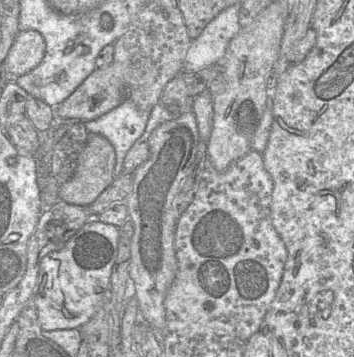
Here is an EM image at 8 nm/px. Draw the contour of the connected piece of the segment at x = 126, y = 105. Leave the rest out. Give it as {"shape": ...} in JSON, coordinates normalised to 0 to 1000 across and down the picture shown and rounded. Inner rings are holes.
{"shape":[[[350,280],[285,328],[237,342],[251,373],[288,378],[319,406],[328,431],[325,496],[350,485],[350,443],[404,378],[421,325],[424,314],[398,311],[373,283]]]}

